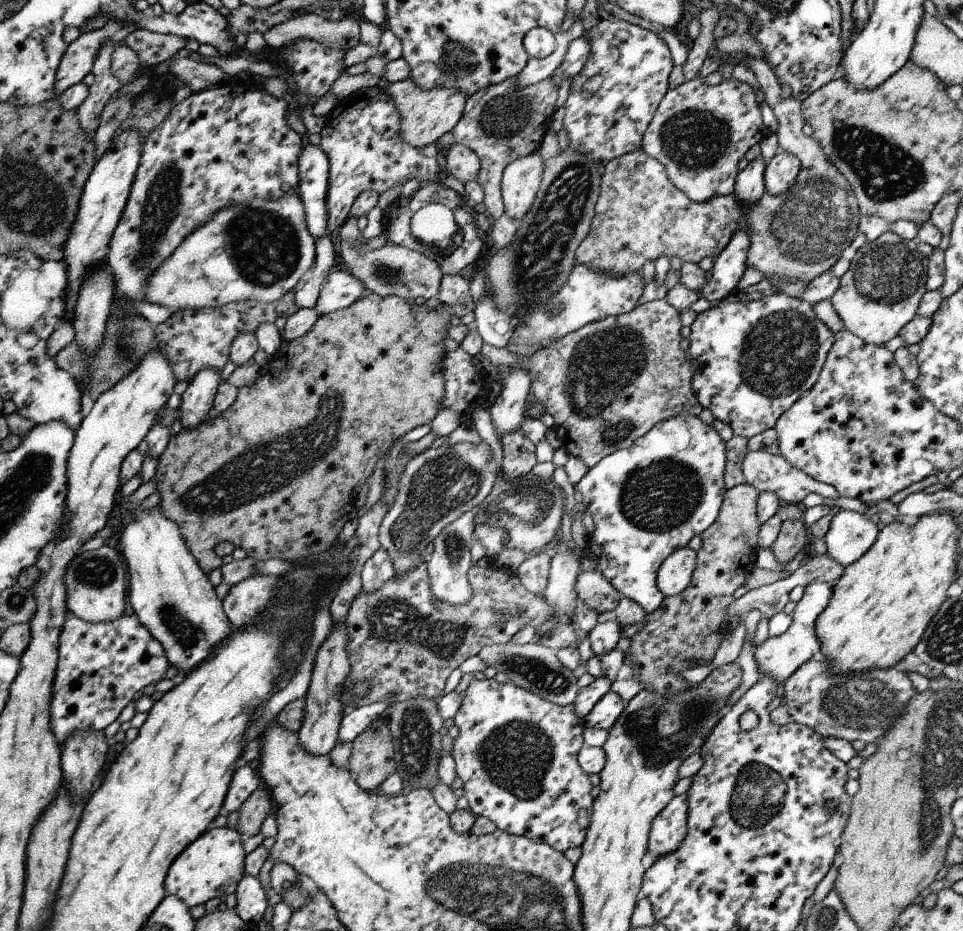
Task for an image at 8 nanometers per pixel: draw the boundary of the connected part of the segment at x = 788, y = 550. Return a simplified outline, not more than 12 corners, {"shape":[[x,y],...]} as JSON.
{"shape":[[802,520],[783,522],[771,546],[776,562],[790,564],[809,548]]}

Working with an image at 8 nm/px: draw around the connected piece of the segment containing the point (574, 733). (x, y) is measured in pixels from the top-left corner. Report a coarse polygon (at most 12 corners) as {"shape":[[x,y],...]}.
{"shape":[[474,678],[451,755],[469,811],[561,853],[593,786],[586,726]]}

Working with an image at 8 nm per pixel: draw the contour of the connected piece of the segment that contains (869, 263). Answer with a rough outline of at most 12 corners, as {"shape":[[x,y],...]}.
{"shape":[[866,242],[829,298],[882,346],[918,314],[928,257]]}

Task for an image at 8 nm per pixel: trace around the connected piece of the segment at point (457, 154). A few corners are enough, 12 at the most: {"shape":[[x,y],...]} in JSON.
{"shape":[[454,143],[445,154],[449,174],[463,184],[477,178],[480,161]]}

